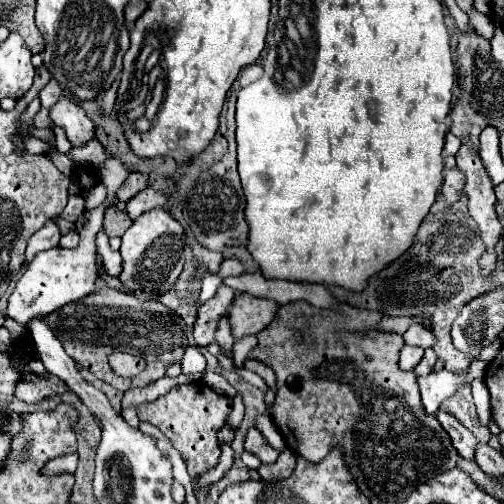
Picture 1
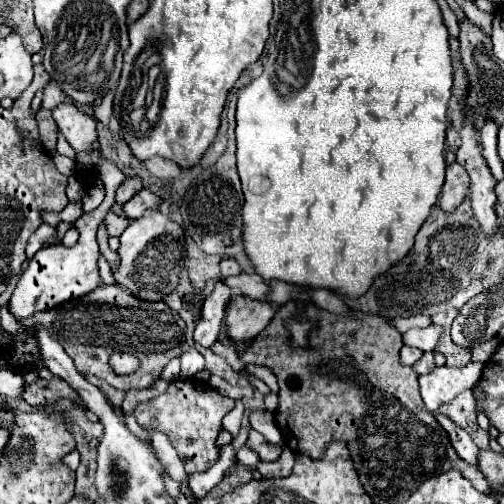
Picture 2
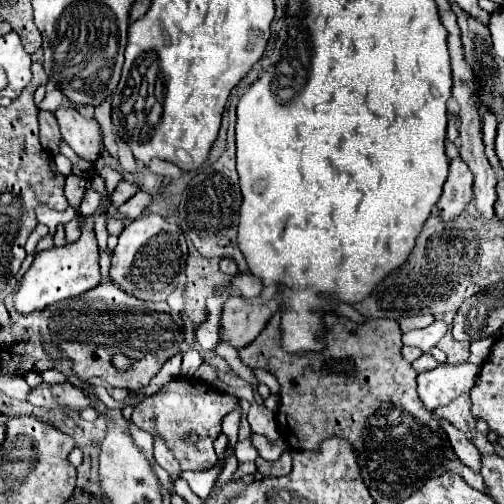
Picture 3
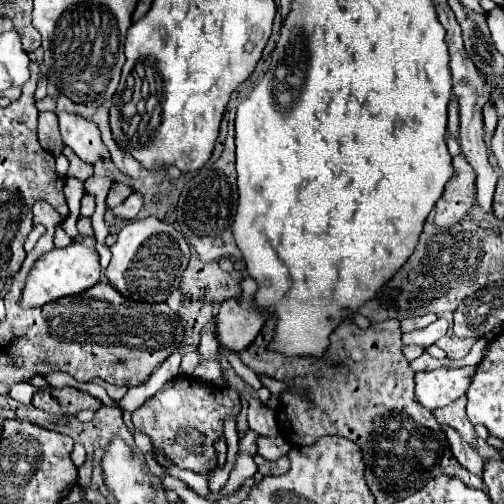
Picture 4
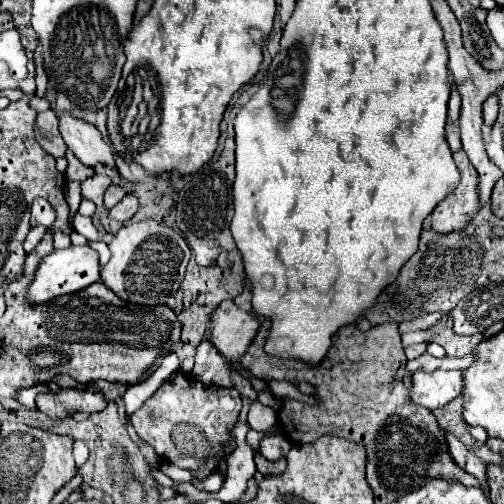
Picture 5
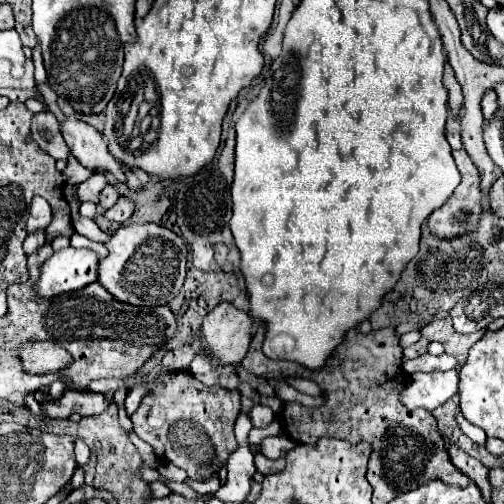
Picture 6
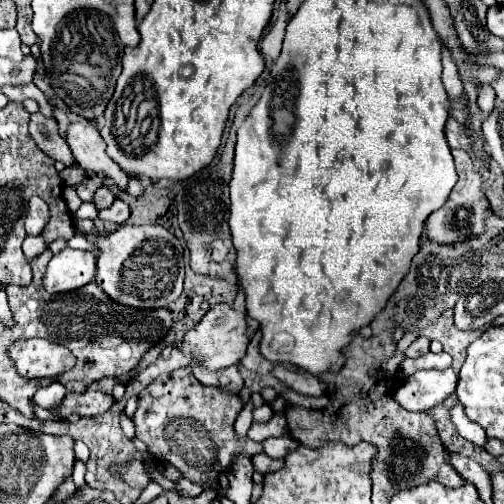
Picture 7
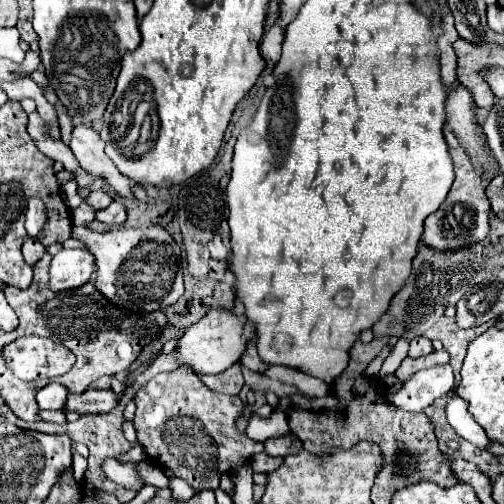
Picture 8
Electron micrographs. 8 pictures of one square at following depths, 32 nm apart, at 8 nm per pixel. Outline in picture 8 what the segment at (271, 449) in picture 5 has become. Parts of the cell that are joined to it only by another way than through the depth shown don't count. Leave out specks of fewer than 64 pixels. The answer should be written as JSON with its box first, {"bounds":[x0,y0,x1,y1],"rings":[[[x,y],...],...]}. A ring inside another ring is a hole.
{"bounds":[264,434,302,458],"rings":[[[286,434],[280,438],[268,438],[264,442],[264,452],[276,458],[284,458],[290,454],[296,454],[302,448],[302,442],[294,434]]]}

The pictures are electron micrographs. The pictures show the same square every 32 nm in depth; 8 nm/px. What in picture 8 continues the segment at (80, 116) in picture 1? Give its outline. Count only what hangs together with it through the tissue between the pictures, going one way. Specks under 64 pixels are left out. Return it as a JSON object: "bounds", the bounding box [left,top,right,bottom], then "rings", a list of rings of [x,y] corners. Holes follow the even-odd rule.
{"bounds":[70,124,132,198],"rings":[[[76,124],[72,128],[70,148],[72,148],[76,160],[80,162],[82,170],[86,170],[92,176],[100,176],[100,178],[108,180],[110,186],[118,190],[118,194],[132,198],[130,180],[124,178],[124,174],[120,174],[116,164],[112,164],[112,160],[106,156],[104,142],[92,126]]]}

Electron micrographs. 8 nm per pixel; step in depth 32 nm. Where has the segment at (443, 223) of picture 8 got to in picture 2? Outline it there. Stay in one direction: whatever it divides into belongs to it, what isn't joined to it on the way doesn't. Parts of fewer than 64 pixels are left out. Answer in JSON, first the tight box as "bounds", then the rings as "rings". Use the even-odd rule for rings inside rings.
{"bounds":[442,164,468,212],"rings":[[[452,164],[446,170],[446,182],[442,186],[442,208],[446,212],[452,212],[464,198],[468,196],[468,174],[460,164]]]}

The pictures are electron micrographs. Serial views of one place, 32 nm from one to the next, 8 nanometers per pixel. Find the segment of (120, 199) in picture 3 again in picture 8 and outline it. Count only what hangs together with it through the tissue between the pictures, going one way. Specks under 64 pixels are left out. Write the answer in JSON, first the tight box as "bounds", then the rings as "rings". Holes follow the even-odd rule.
{"bounds":[86,188,112,210],"rings":[[[100,188],[100,190],[94,190],[86,202],[88,202],[94,210],[102,210],[102,208],[106,208],[106,206],[112,202],[112,198],[110,198],[110,194],[108,194],[106,190]]]}

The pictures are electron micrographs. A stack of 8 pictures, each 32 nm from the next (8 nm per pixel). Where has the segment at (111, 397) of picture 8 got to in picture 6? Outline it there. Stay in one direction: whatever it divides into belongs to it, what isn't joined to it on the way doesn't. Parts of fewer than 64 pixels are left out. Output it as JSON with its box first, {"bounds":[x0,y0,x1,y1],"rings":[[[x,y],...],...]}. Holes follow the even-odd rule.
{"bounds":[40,390,110,418],"rings":[[[66,390],[58,400],[42,400],[40,408],[46,412],[46,416],[50,418],[68,418],[70,414],[78,412],[82,416],[92,416],[92,414],[100,414],[106,410],[110,402],[98,394],[98,392],[76,392],[76,390]]]}

